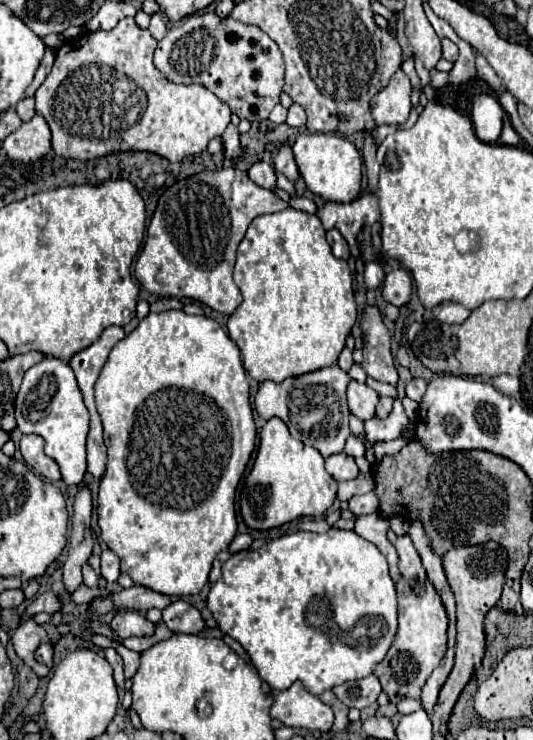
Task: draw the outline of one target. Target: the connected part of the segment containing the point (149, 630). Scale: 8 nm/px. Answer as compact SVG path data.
M120 609L114 619L110 621L110 627L114 629L114 633L122 639L126 637L146 637L154 633L154 623L150 623L142 613L138 611L128 611L128 609Z

